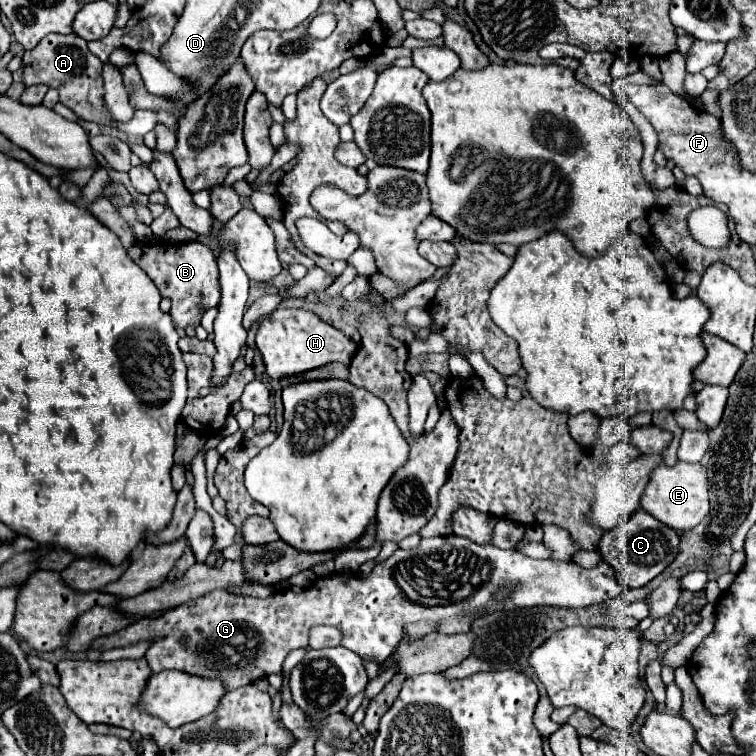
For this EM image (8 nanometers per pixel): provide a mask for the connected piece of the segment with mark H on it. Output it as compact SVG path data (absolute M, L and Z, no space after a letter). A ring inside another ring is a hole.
M275 309L269 317L263 317L255 335L257 349L263 357L265 371L269 377L279 379L283 375L297 375L331 361L351 363L357 345L339 329L321 321L315 313L305 309Z

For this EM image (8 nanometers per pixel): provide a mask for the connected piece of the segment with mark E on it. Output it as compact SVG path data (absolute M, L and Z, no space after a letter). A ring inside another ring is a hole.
M677 461L673 467L669 465L659 465L653 471L653 477L643 491L641 497L641 507L651 513L655 519L661 523L667 523L667 527L675 529L677 533L685 533L691 527L699 525L707 513L709 513L709 477L707 477L707 467L701 463L687 463L687 461Z

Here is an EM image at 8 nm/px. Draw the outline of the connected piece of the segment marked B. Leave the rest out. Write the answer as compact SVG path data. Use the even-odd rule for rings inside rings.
M141 241L127 249L129 257L145 269L145 273L153 279L153 283L159 287L163 297L171 299L171 317L173 323L179 329L185 327L197 327L201 323L201 317L207 309L217 307L219 303L219 267L217 257L213 251L199 243L167 243L167 241Z

